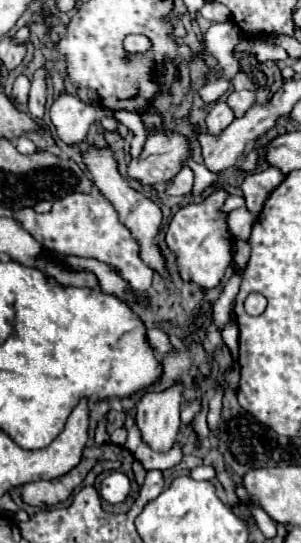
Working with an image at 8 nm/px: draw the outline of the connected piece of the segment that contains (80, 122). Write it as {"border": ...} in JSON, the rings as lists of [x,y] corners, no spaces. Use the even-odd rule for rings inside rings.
{"border":[[[62,91],[50,107],[50,119],[56,125],[58,137],[70,145],[82,143],[90,125],[108,115],[112,115],[108,107],[92,101],[82,101],[78,95],[68,91]]]}

